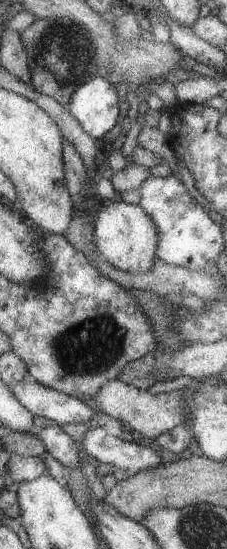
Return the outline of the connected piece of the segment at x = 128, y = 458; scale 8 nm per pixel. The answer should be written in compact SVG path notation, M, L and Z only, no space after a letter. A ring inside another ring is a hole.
M101 426L79 434L83 434L79 443L88 456L108 463L115 469L125 469L132 474L161 464L159 455L149 447L137 445L133 441L124 442L107 434Z

